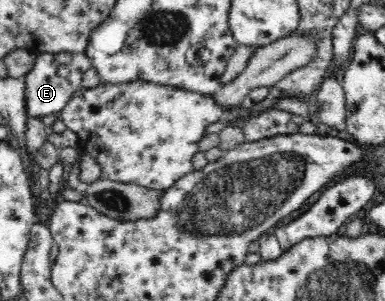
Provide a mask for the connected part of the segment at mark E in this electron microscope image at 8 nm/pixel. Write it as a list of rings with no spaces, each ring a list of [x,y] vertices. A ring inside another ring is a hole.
[[[60,52],[57,54],[41,53],[36,58],[34,69],[24,78],[26,83],[26,110],[29,117],[40,117],[50,114],[58,114],[64,110],[64,107],[76,97],[82,89],[82,78],[86,71],[91,69],[88,56],[82,53]],[[66,63],[70,67],[70,75],[62,79],[58,75],[58,67]]]

